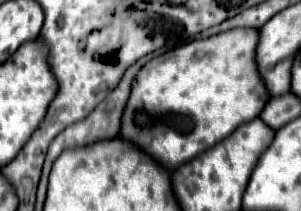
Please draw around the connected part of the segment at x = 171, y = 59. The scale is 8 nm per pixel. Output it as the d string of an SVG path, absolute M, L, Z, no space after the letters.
M231 29L209 39L191 41L177 49L171 49L155 59L151 59L139 73L133 83L133 91L121 121L121 137L139 145L147 151L157 163L167 169L175 169L191 157L207 151L223 137L231 135L239 125L259 117L267 105L269 91L265 81L259 75L255 63L255 47L259 43L259 29Z

